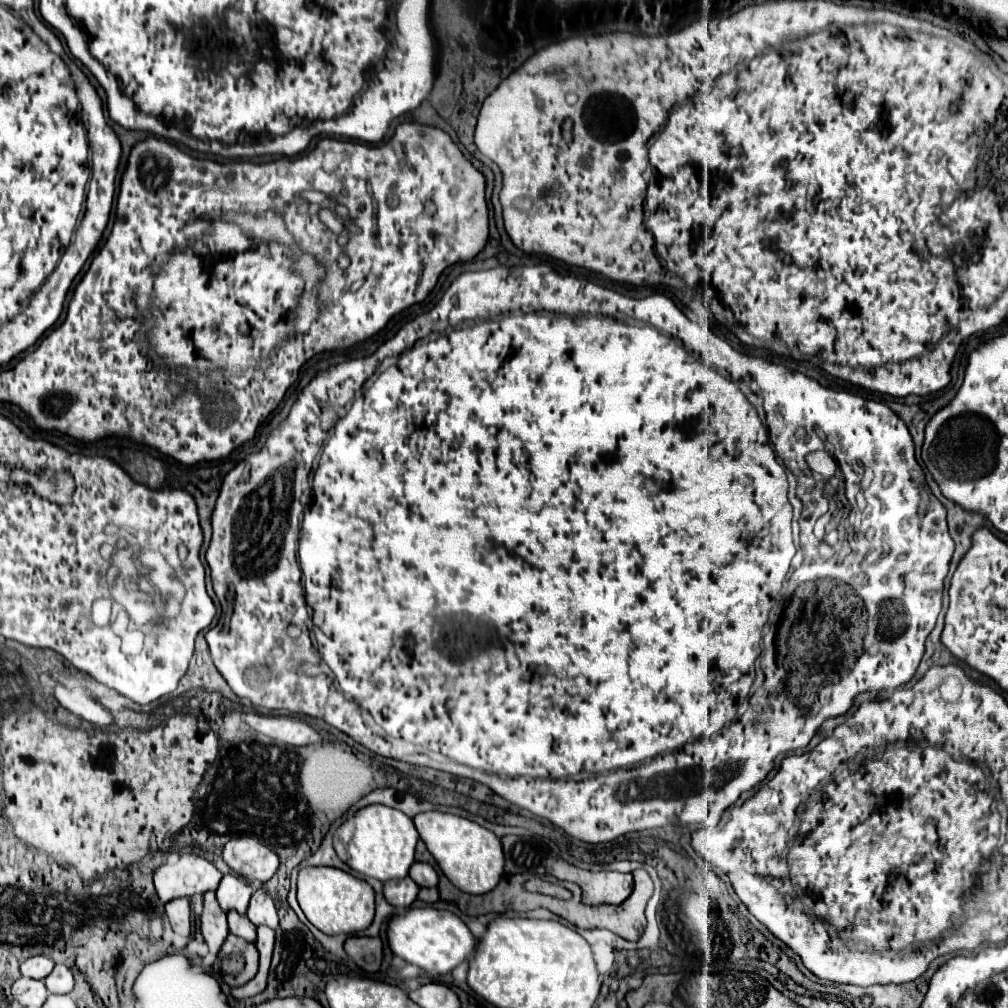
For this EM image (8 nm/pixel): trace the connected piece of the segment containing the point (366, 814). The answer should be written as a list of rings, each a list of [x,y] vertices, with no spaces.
[[[371,804],[361,810],[357,810],[351,818],[347,818],[333,834],[333,848],[337,856],[355,872],[361,876],[377,878],[381,882],[393,880],[393,878],[405,878],[415,854],[415,844],[419,840],[419,832],[409,816],[405,816],[401,810],[383,806],[383,804]]]

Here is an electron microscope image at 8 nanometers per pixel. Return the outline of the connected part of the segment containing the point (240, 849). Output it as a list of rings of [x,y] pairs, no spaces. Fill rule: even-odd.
[[[231,838],[225,844],[221,858],[247,882],[267,882],[279,868],[279,856],[253,838]]]

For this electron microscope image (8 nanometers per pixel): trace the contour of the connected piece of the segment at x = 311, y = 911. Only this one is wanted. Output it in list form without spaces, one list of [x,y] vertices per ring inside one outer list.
[[[307,866],[299,870],[297,878],[297,902],[307,920],[323,934],[355,934],[371,926],[375,916],[375,892],[373,888],[339,868]]]

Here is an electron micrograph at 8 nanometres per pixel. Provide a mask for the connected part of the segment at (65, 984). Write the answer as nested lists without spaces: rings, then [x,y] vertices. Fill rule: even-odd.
[[[57,964],[53,972],[45,978],[47,990],[53,994],[69,994],[73,990],[73,974],[67,966]]]

